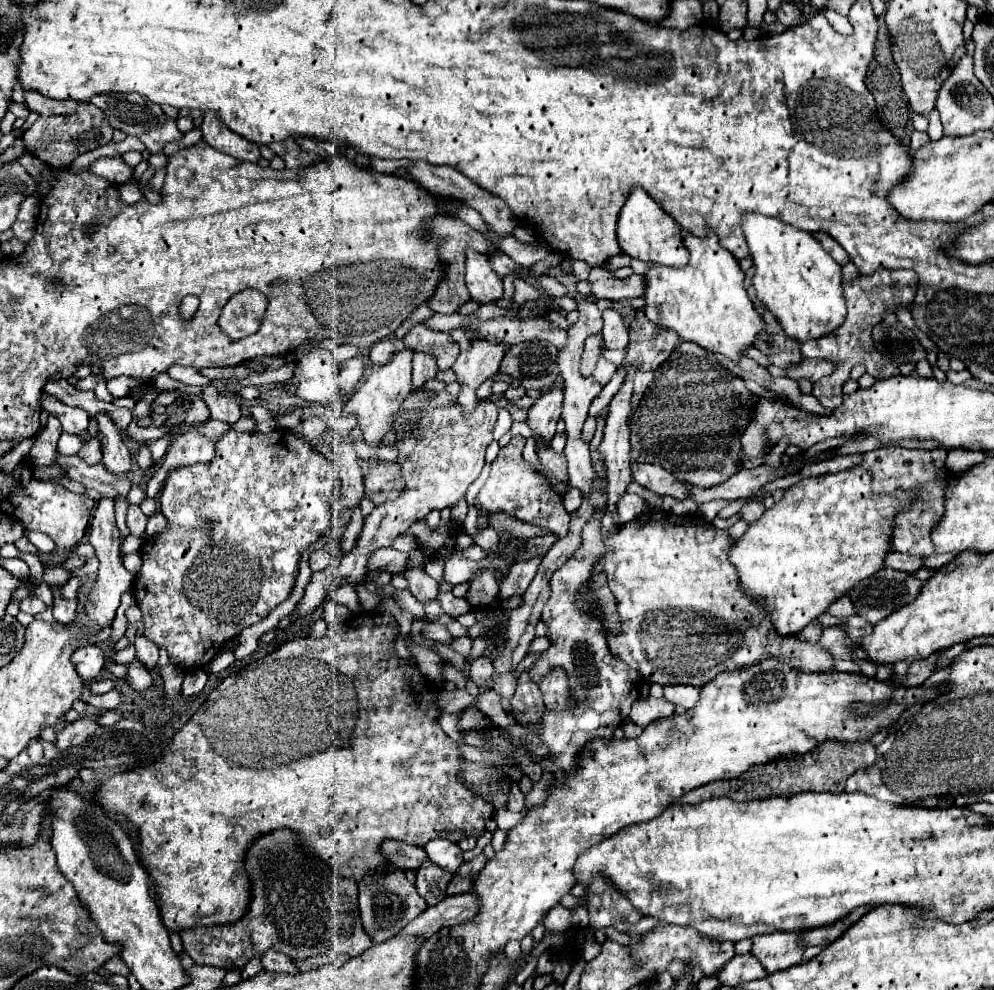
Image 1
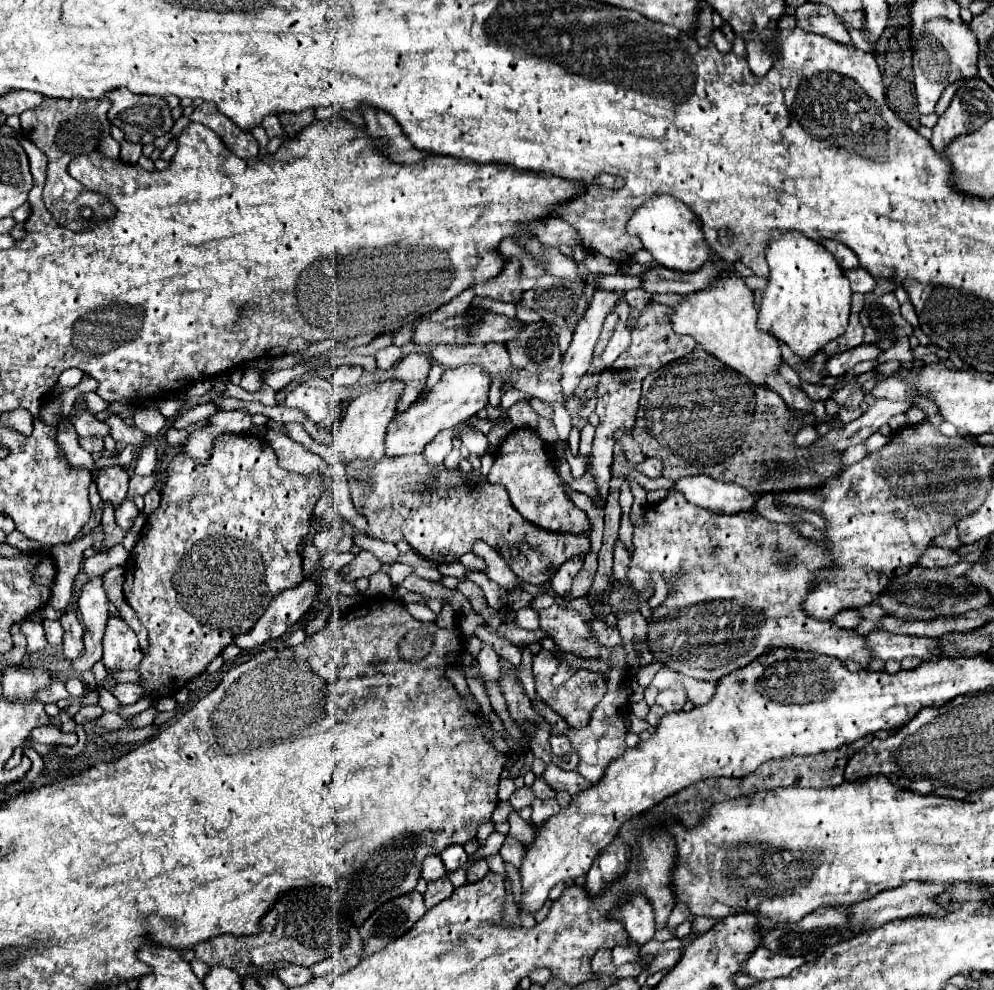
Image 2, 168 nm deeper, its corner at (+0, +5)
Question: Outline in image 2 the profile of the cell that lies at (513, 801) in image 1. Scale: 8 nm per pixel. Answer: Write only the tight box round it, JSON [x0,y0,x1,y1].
[512,787,536,811]

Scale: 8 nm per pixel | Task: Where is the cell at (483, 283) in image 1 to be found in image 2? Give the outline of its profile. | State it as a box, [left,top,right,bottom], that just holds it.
[472,259,524,303]

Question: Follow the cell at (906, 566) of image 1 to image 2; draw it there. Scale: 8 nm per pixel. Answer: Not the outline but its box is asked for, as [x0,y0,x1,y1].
[920,547,962,567]

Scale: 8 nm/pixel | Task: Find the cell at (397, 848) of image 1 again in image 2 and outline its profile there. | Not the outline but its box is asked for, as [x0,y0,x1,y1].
[422,855,448,881]

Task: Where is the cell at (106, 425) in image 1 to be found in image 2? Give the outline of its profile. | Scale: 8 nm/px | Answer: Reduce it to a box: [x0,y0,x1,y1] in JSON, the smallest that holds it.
[98,467,128,509]

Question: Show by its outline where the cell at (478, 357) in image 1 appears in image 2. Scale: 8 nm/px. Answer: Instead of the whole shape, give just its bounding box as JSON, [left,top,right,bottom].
[386,365,490,457]

